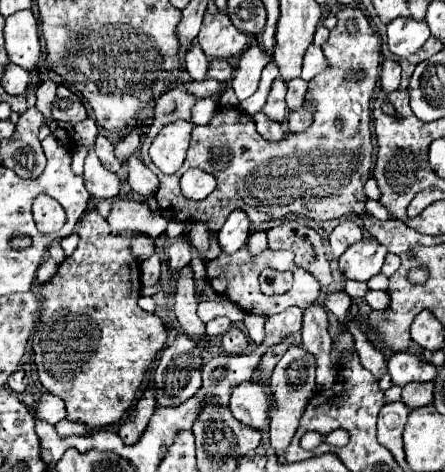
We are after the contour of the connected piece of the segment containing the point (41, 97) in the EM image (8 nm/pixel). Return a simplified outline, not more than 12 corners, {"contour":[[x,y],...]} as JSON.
{"contour":[[46,79],[38,85],[36,107],[50,121],[56,83]]}

